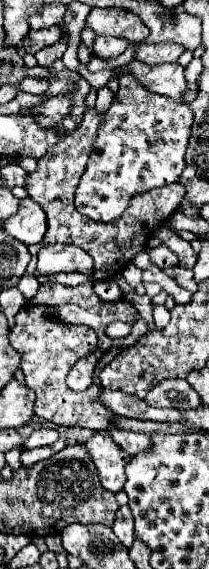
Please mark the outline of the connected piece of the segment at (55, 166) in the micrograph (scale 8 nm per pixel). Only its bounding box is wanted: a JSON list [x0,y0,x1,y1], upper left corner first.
[24,109,186,279]

